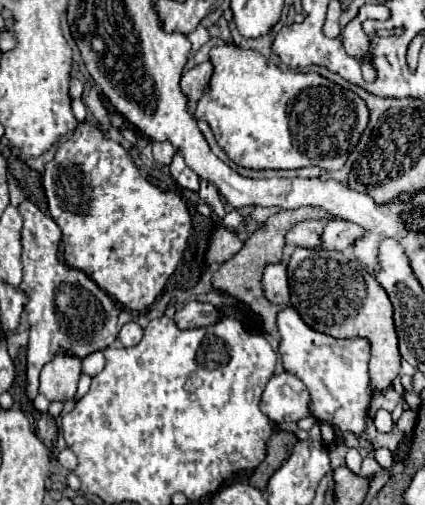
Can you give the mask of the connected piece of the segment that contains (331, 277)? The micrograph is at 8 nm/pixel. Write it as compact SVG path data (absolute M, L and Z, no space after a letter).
M296 248L288 262L288 278L290 278L290 302L300 312L302 320L316 330L322 330L336 338L356 338L364 336L370 340L372 358L370 358L370 384L374 390L388 388L392 380L400 374L400 352L398 352L398 336L394 328L394 308L386 294L386 290L376 282L376 278L354 258L348 258L344 252L326 252L326 250L310 250Z

